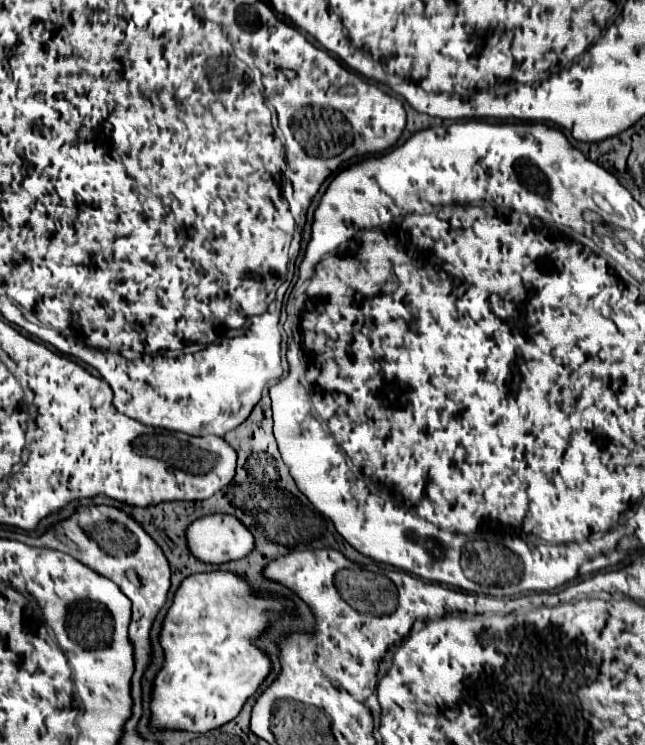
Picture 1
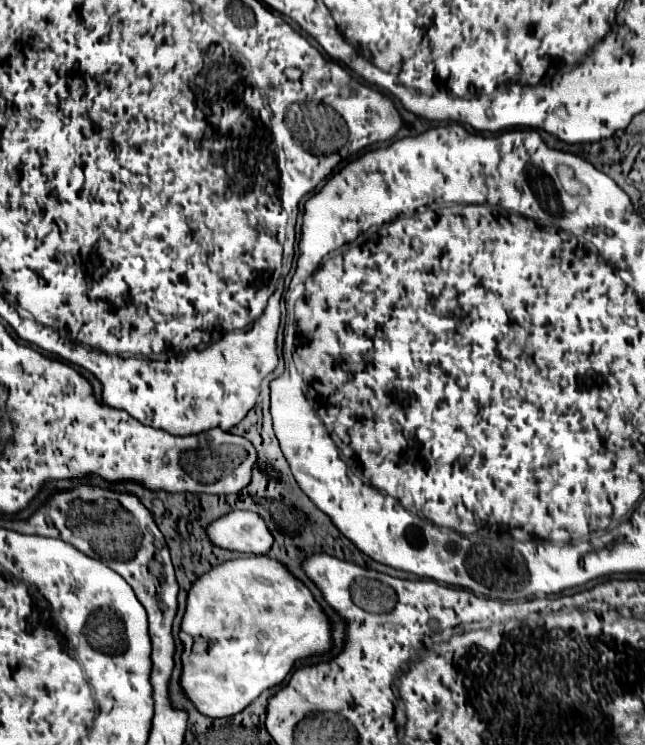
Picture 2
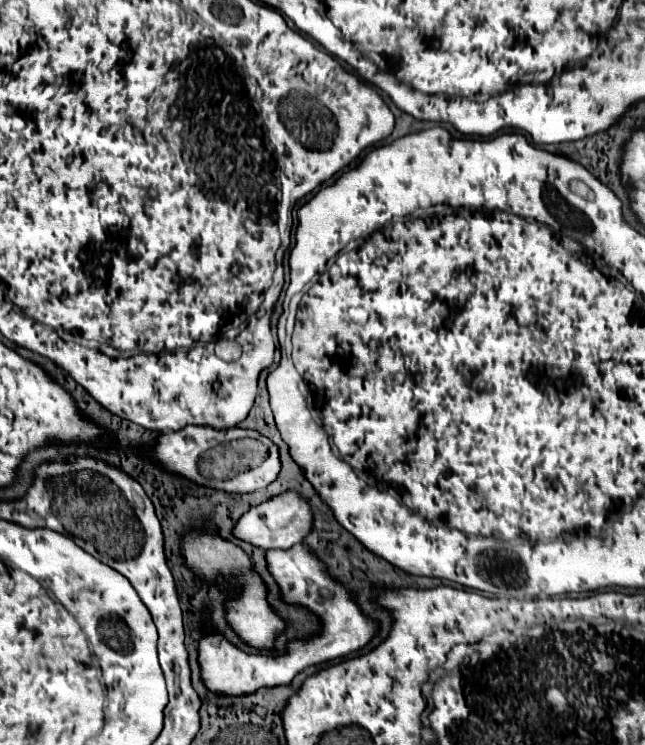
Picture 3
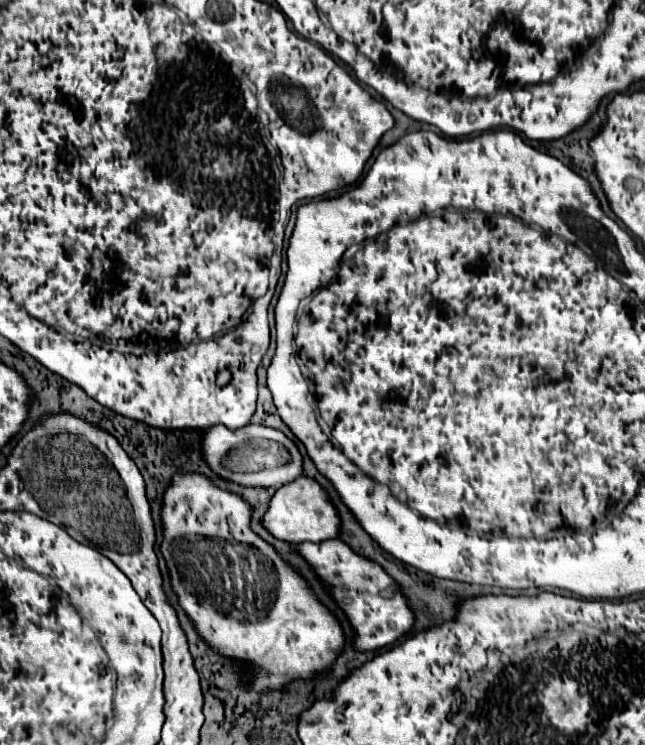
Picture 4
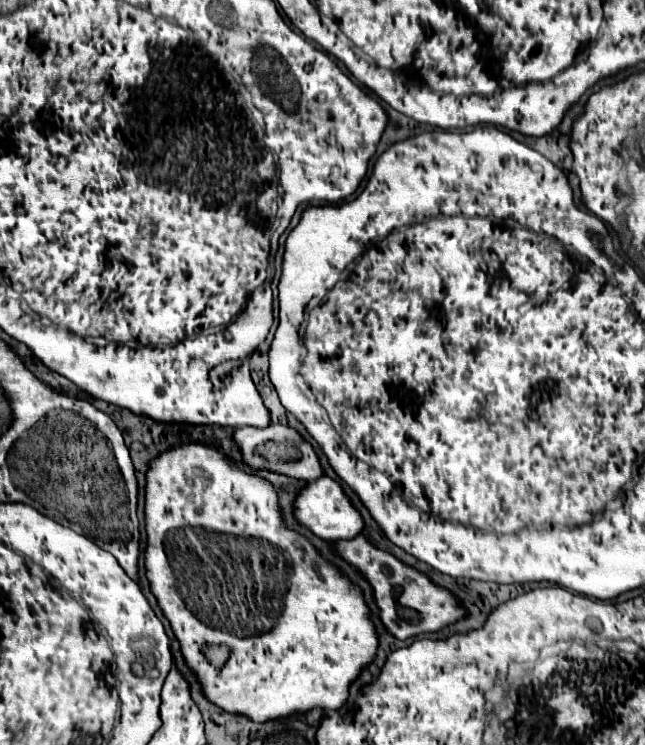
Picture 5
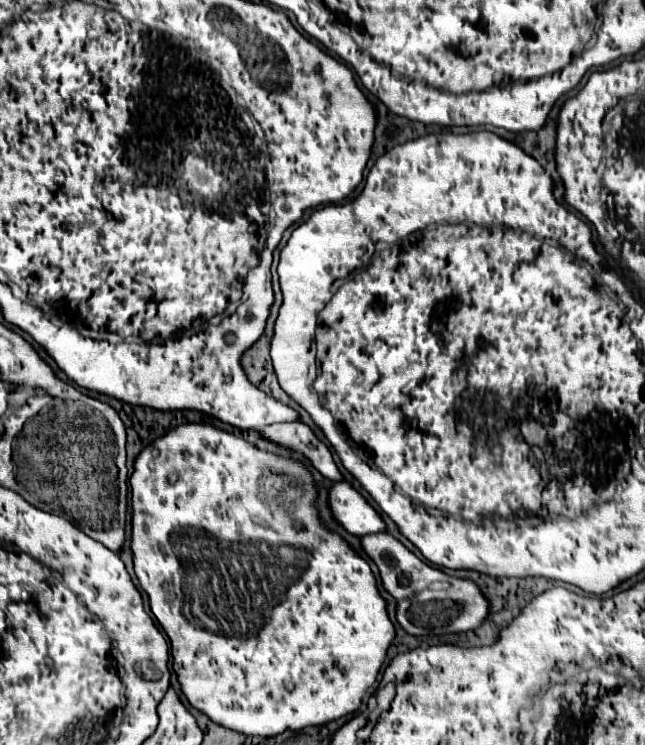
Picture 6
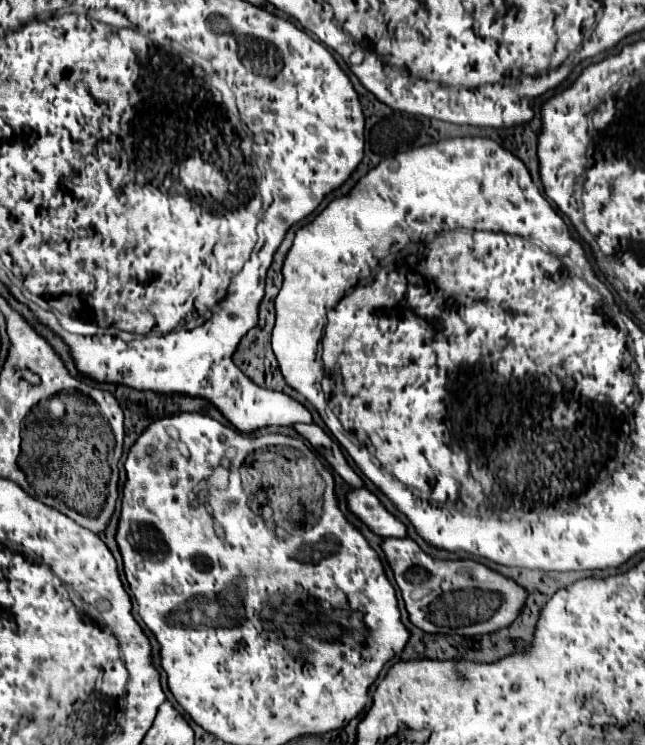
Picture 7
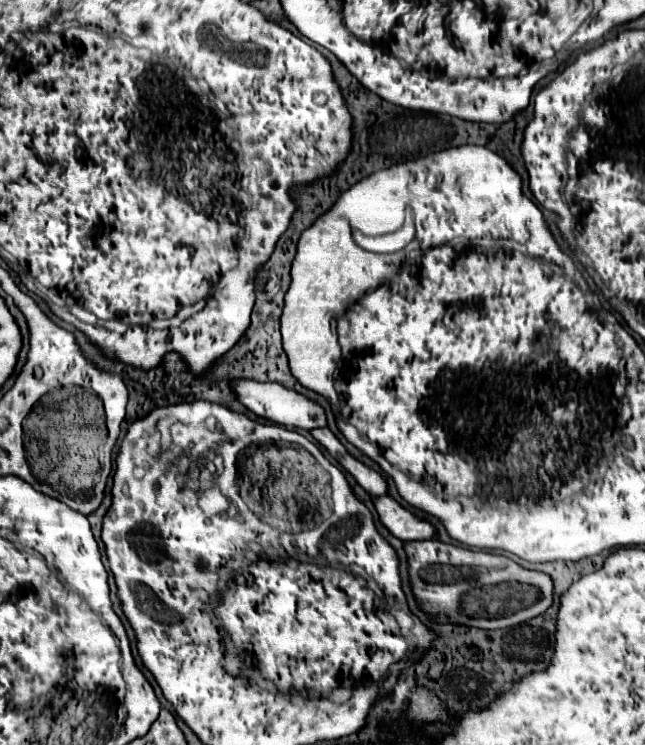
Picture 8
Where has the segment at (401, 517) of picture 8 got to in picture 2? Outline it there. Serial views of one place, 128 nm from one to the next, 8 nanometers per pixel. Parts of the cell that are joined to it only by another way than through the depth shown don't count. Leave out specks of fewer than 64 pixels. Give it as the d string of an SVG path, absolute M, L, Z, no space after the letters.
M232 510L206 526L208 540L230 552L244 554L266 554L272 546L272 534L264 520L254 512Z

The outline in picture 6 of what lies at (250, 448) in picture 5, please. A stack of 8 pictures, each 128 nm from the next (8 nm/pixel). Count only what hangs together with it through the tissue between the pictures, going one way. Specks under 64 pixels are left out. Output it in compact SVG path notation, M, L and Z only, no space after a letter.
M286 422L286 424L270 424L262 430L258 430L260 436L268 442L274 442L280 448L288 448L294 452L300 452L312 468L316 468L324 478L338 482L342 480L342 474L338 470L338 466L332 460L332 454L328 450L328 446L324 446L314 432L310 430L310 426L306 426L304 422Z

